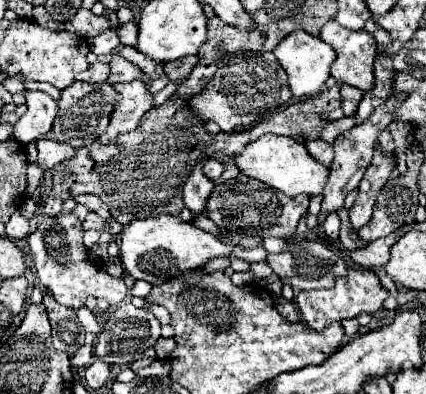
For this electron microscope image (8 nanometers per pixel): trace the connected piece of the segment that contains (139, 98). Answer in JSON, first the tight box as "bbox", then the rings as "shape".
{"bbox":[99,80,153,144],"shape":[[[139,80],[115,84],[115,90],[119,92],[119,104],[111,116],[107,132],[99,138],[101,144],[109,144],[117,136],[139,128],[143,114],[153,106],[153,94],[147,90],[147,84]]]}

